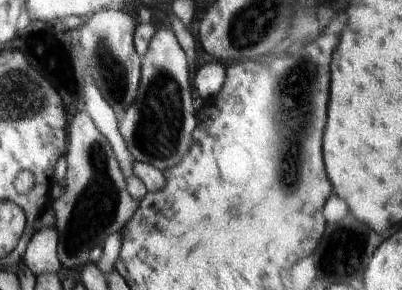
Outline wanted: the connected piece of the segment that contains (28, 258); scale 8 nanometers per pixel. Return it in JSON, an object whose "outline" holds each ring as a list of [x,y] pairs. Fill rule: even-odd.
{"outline":[[[45,227],[34,233],[25,251],[24,265],[32,274],[42,272],[60,272],[62,266],[57,258],[57,231],[54,227]]]}

